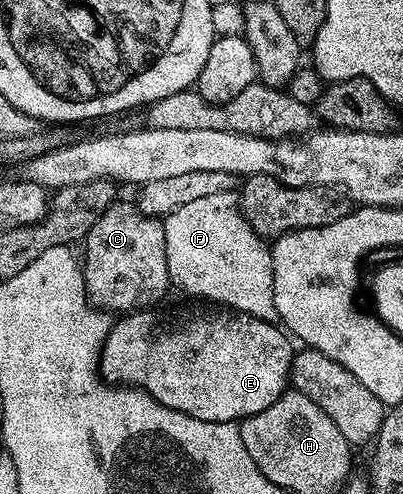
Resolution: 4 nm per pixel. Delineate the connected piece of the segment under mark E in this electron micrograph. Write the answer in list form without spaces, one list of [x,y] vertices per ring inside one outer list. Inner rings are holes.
[[[146,308],[136,312],[126,313],[124,316],[112,323],[109,328],[107,340],[101,346],[101,365],[99,373],[104,381],[119,386],[131,386],[146,390],[159,404],[167,408],[175,408],[175,412],[183,412],[187,416],[195,416],[195,420],[211,420],[212,422],[237,422],[255,416],[255,412],[263,412],[279,400],[279,396],[285,393],[290,385],[289,369],[293,363],[295,353],[294,343],[290,335],[286,333],[280,325],[272,322],[264,322],[250,314],[240,314],[238,310],[228,308],[205,308],[198,314],[189,314],[186,318],[177,318],[174,322],[168,322],[165,318],[160,318],[157,314],[152,314],[152,309]]]

